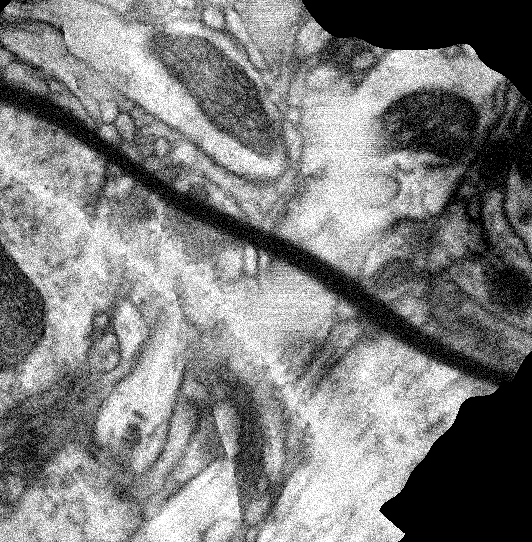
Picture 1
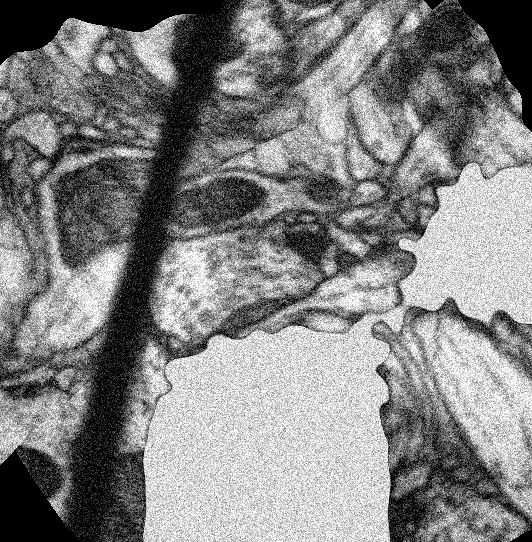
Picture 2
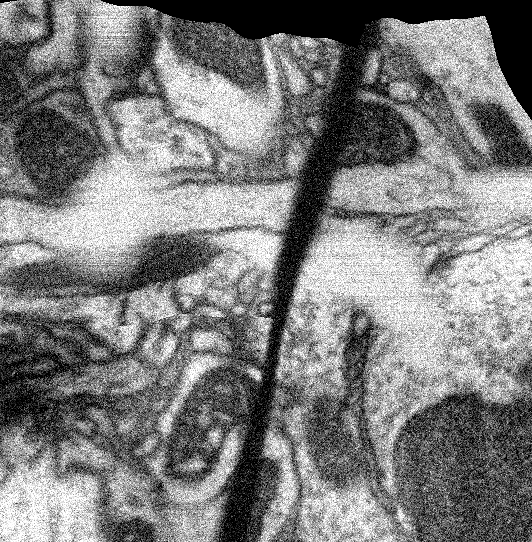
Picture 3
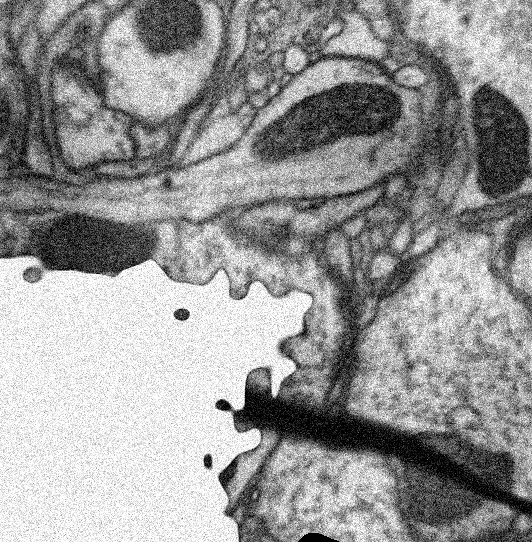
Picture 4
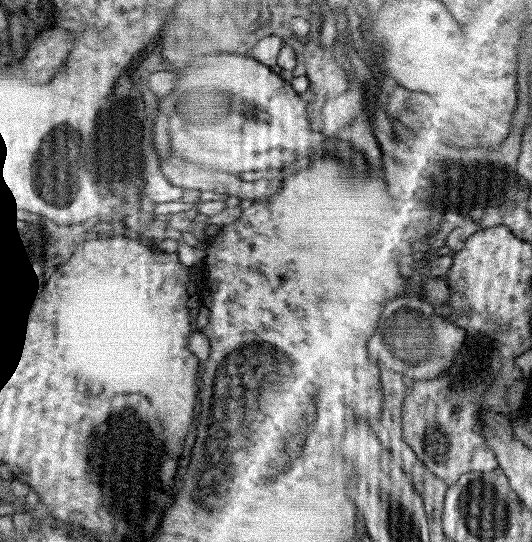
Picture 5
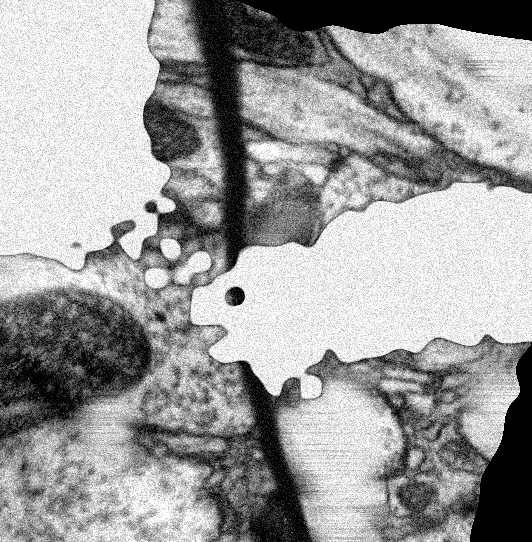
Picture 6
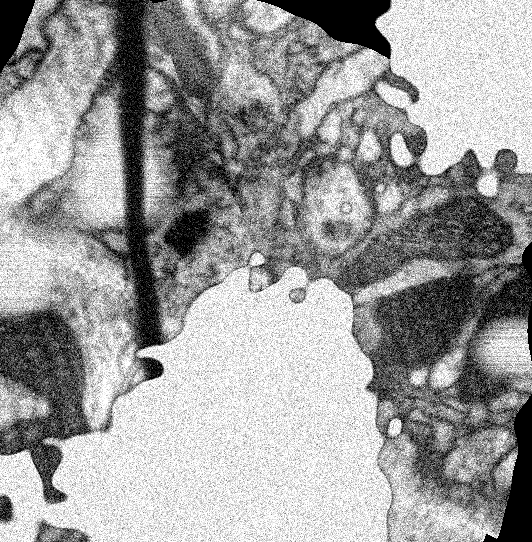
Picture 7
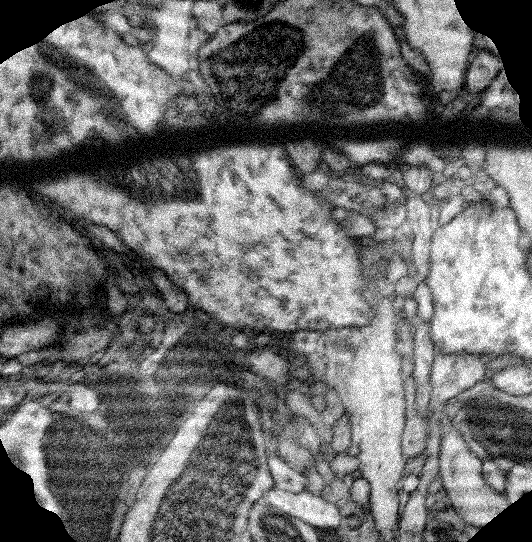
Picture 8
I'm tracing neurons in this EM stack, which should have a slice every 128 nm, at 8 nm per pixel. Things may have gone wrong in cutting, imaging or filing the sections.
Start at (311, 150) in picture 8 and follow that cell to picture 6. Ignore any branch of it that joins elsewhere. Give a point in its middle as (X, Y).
(209, 213)

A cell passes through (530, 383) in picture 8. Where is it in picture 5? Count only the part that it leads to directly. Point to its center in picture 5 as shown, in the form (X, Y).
(420, 43)

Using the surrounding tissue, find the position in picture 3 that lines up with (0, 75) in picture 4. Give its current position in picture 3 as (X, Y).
(59, 117)

